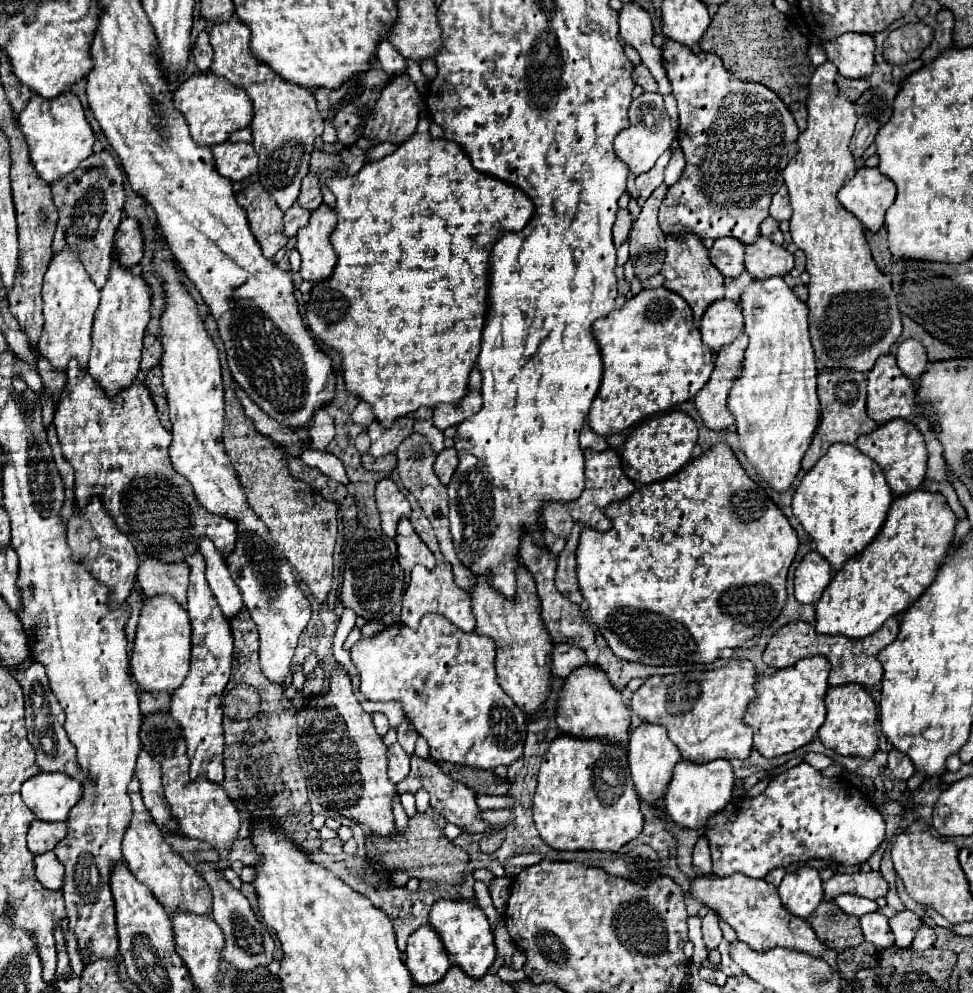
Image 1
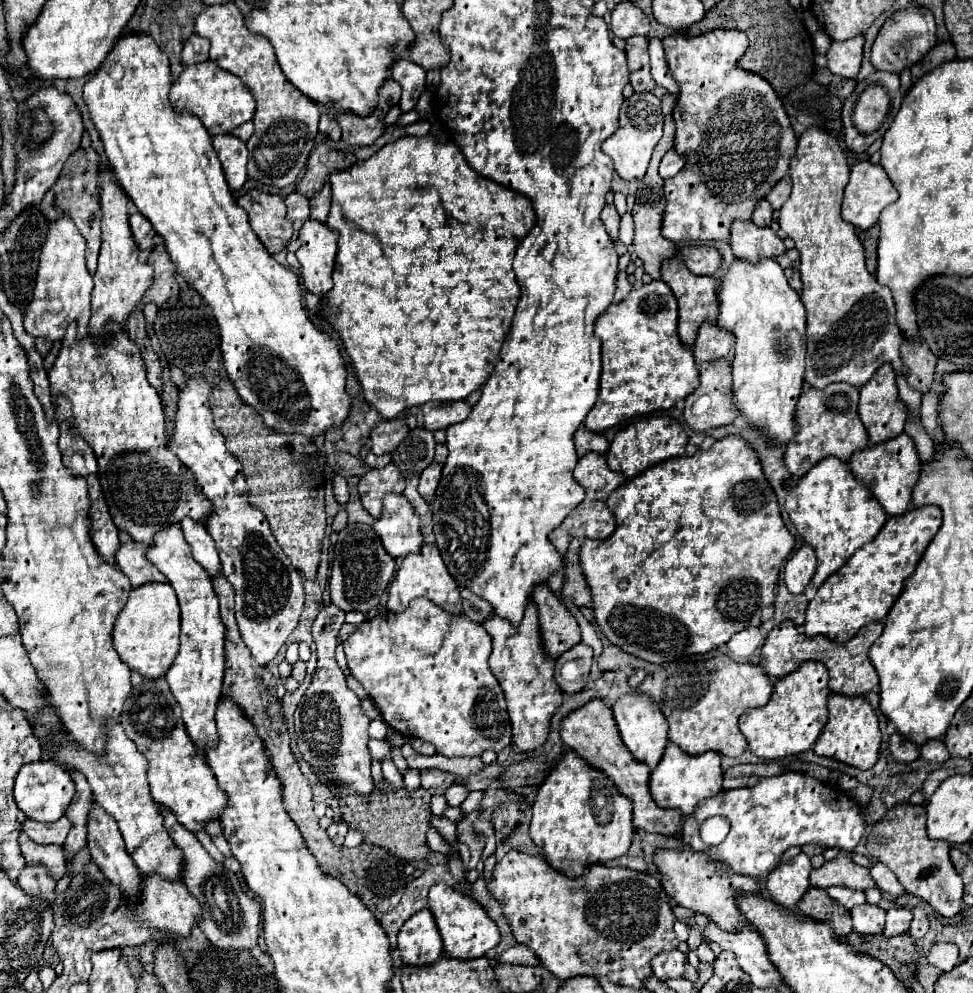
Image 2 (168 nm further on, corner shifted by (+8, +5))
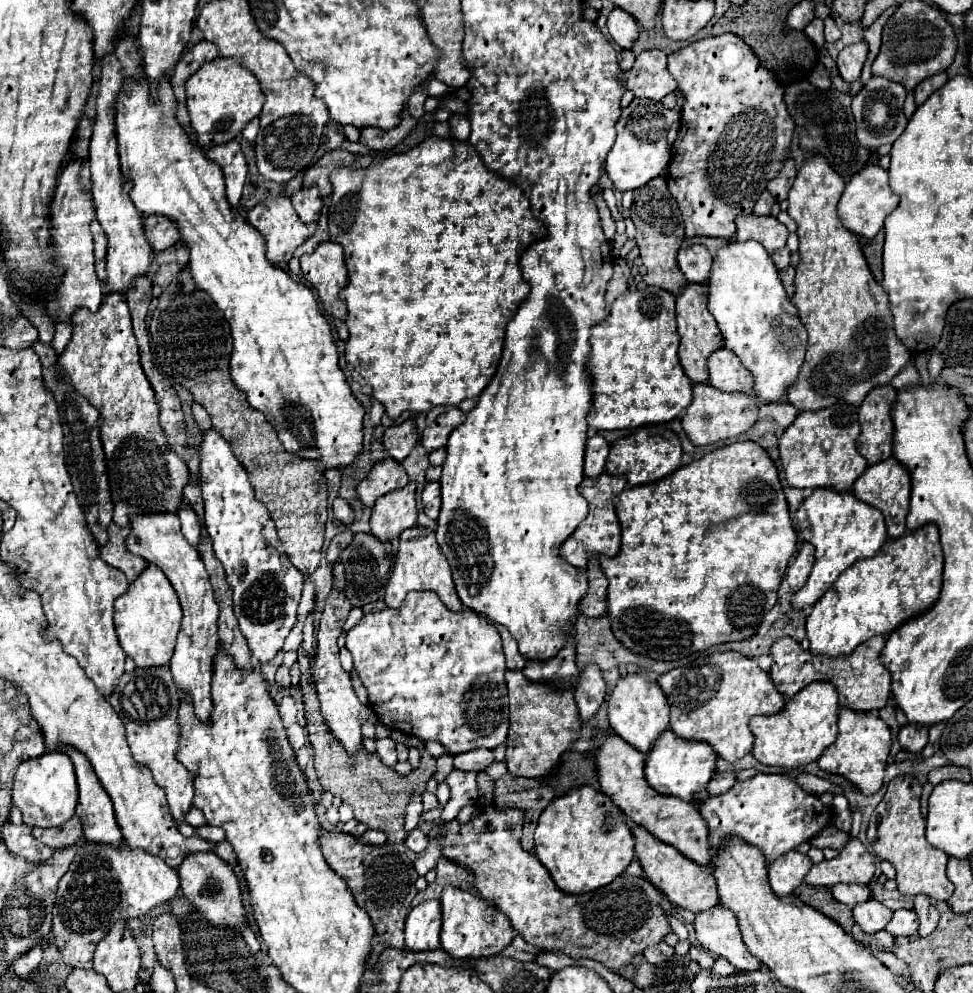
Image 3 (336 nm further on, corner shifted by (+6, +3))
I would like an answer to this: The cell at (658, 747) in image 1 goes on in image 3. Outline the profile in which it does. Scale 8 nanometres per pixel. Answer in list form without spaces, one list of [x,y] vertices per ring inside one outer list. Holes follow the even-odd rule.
[[[629,674],[617,682],[609,696],[609,724],[617,736],[621,736],[625,742],[629,742],[633,748],[637,748],[643,754],[649,754],[655,740],[669,728],[669,704],[663,694],[663,690],[657,686],[657,682],[649,682],[641,674]]]

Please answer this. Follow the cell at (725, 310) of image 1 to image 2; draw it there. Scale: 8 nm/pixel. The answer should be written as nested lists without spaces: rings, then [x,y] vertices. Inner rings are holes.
[[[705,322],[699,330],[697,342],[693,346],[693,356],[697,360],[697,364],[701,362],[711,362],[711,360],[733,360],[733,352],[735,352],[735,338],[731,332]]]

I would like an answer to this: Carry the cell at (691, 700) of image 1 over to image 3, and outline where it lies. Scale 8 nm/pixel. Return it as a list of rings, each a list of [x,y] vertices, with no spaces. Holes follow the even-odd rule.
[[[739,652],[699,656],[691,666],[661,674],[657,684],[671,706],[671,730],[683,740],[707,742],[727,762],[737,762],[751,752],[753,734],[749,730],[749,718],[753,714],[775,714],[785,704],[785,696],[773,686],[769,674],[755,660]]]

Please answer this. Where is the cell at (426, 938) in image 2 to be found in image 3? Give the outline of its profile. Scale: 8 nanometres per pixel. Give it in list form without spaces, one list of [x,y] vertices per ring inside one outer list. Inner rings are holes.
[[[439,900],[421,902],[413,908],[405,922],[405,946],[413,952],[437,950],[441,930],[441,906]]]

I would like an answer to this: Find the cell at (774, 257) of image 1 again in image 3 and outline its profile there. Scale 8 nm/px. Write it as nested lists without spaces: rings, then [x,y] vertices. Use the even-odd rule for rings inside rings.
[[[737,216],[737,242],[747,242],[747,240],[757,240],[759,244],[765,246],[765,250],[771,254],[775,250],[781,250],[785,246],[785,240],[789,236],[787,228],[773,216]]]

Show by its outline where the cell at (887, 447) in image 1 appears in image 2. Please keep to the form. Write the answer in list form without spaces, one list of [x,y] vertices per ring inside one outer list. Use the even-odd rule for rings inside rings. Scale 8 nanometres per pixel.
[[[901,434],[893,440],[875,444],[875,446],[867,446],[861,452],[855,452],[851,462],[849,462],[851,472],[855,474],[855,478],[871,490],[871,494],[879,500],[879,504],[885,508],[885,512],[889,516],[901,516],[909,510],[911,504],[911,492],[913,486],[919,480],[919,472],[921,472],[921,460],[917,454],[917,448],[913,444],[913,440],[907,434]]]

